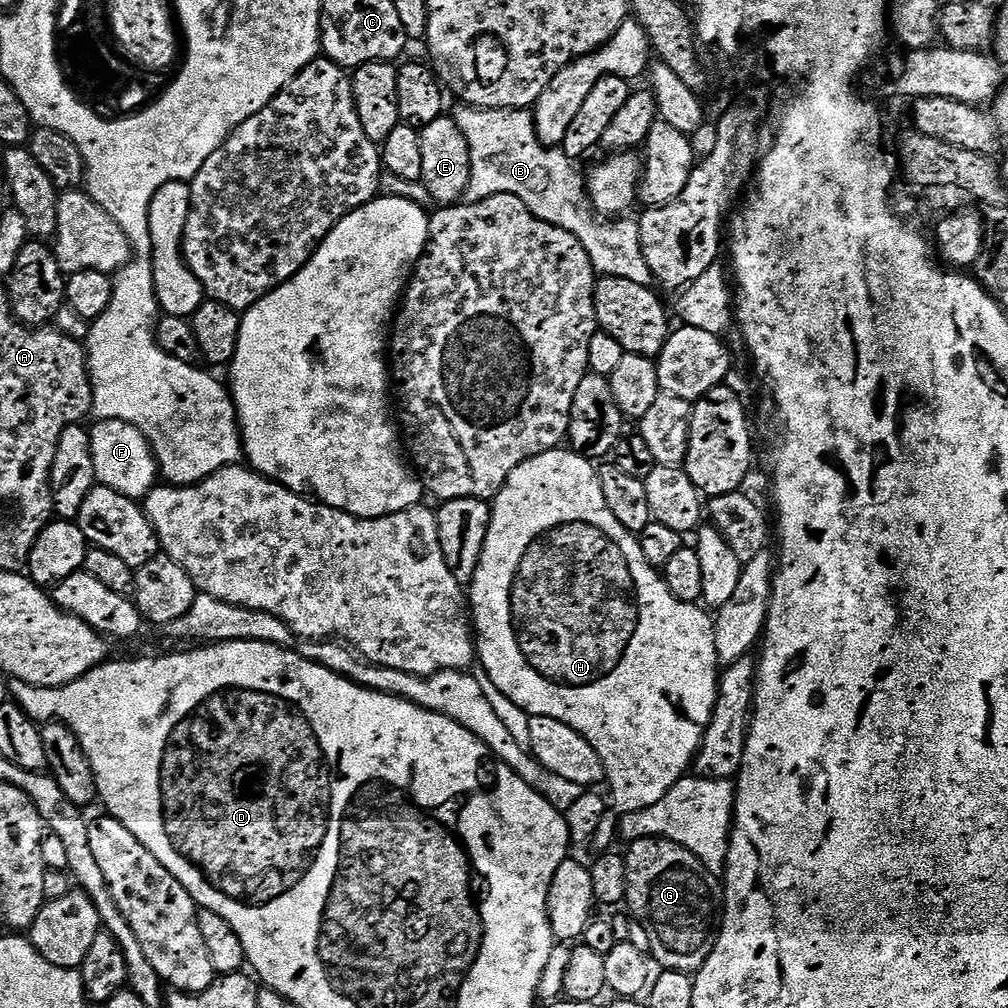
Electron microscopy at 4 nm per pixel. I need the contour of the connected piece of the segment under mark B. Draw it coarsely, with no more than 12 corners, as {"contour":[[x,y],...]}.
{"contour":[[531,111],[450,117],[469,203],[518,198],[582,242],[599,275],[651,287],[639,223],[600,222],[586,180]]}

